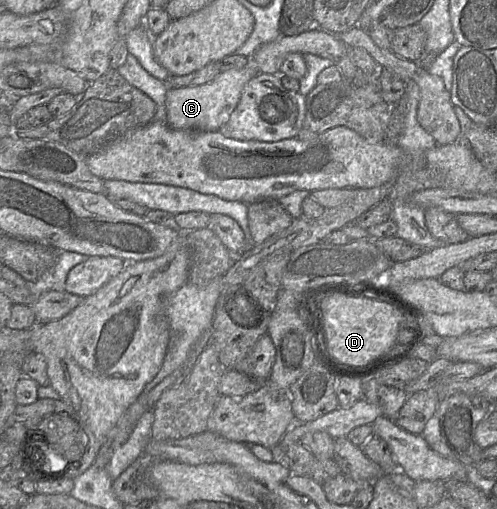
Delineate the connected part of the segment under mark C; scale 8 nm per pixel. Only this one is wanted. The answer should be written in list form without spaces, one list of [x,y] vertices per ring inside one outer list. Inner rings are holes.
[[[250,63],[239,69],[217,74],[210,82],[198,86],[169,88],[166,93],[166,123],[173,129],[218,131],[229,120],[236,108],[245,84],[254,77],[257,69]]]

